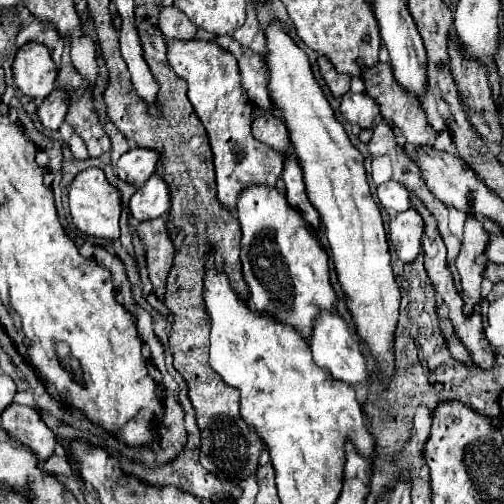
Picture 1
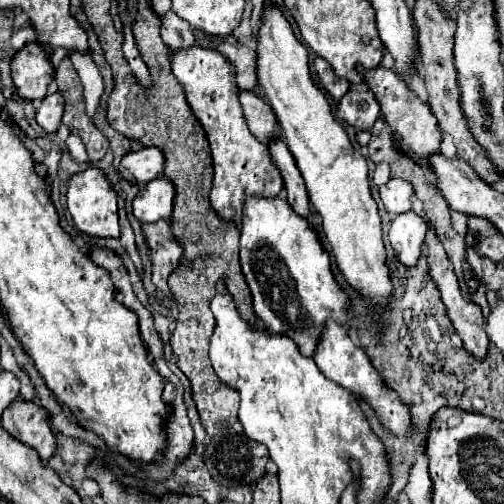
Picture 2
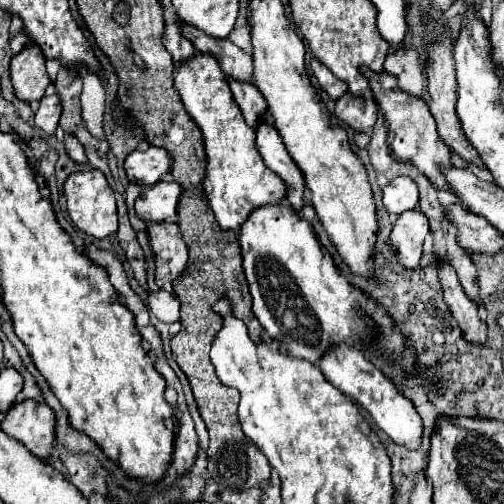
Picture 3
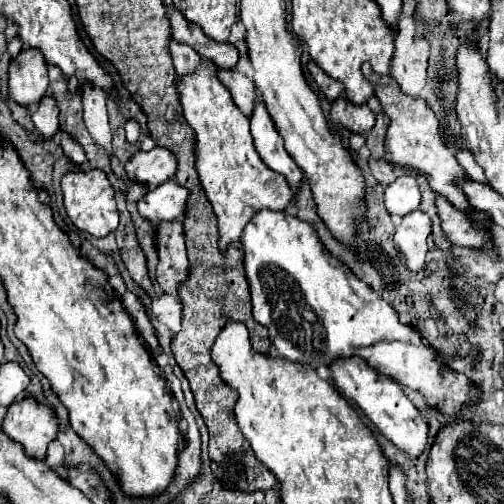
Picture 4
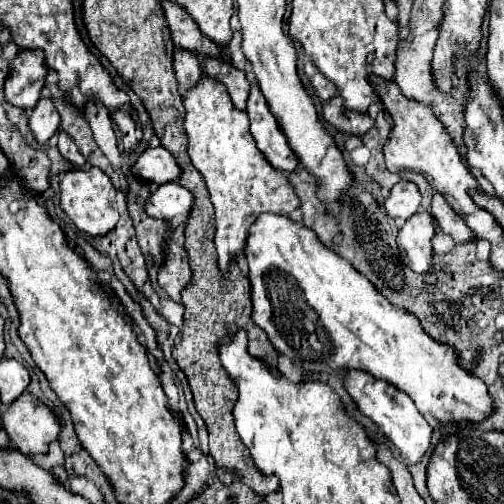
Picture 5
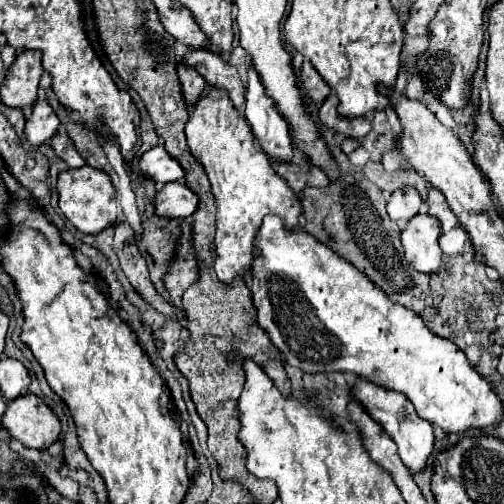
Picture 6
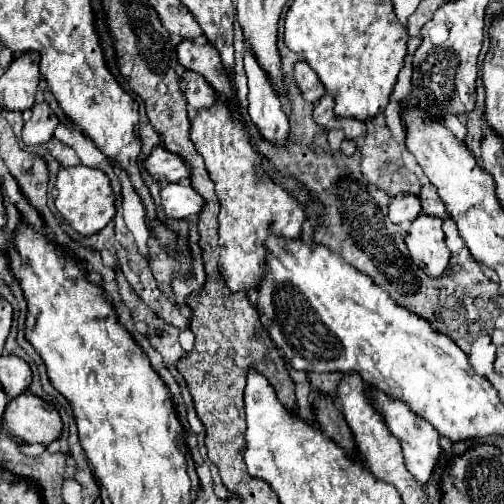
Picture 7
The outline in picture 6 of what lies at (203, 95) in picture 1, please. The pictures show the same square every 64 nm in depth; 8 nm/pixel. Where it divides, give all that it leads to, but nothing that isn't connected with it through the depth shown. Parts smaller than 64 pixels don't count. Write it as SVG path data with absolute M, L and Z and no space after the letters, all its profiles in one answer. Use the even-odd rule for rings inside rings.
M208 86L204 98L192 108L186 124L186 138L190 152L204 166L212 192L218 202L216 214L216 276L222 282L232 282L250 274L254 260L254 240L260 222L266 214L282 218L288 230L298 226L302 204L292 188L280 178L262 150L254 148L254 136L248 122L236 112L232 100L224 90Z

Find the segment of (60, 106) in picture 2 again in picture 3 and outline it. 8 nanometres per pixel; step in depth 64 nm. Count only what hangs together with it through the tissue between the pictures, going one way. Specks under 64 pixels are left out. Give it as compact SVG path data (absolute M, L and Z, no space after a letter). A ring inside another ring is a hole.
M36 44L26 46L20 54L12 58L10 74L14 94L24 102L38 102L44 96L46 86L50 84L46 72L46 58ZM58 94L44 96L40 100L40 108L34 114L34 124L44 130L46 134L54 134L58 128L58 118L60 118L60 100Z

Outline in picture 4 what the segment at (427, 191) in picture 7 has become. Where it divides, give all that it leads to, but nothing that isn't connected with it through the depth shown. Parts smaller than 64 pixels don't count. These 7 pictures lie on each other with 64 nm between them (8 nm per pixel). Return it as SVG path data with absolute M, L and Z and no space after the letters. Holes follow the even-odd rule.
M438 196L436 210L442 220L442 230L454 246L468 246L468 248L482 248L486 242L492 240L490 230L476 230L466 214L454 208L446 198Z

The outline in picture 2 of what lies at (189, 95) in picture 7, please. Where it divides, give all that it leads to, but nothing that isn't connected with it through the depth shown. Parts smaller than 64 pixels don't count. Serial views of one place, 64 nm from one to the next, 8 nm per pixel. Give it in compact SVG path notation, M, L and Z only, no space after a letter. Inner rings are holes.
M166 12L162 16L162 40L164 44L170 48L170 52L176 52L176 50L186 50L190 46L196 44L194 40L194 28L182 20L176 12Z

